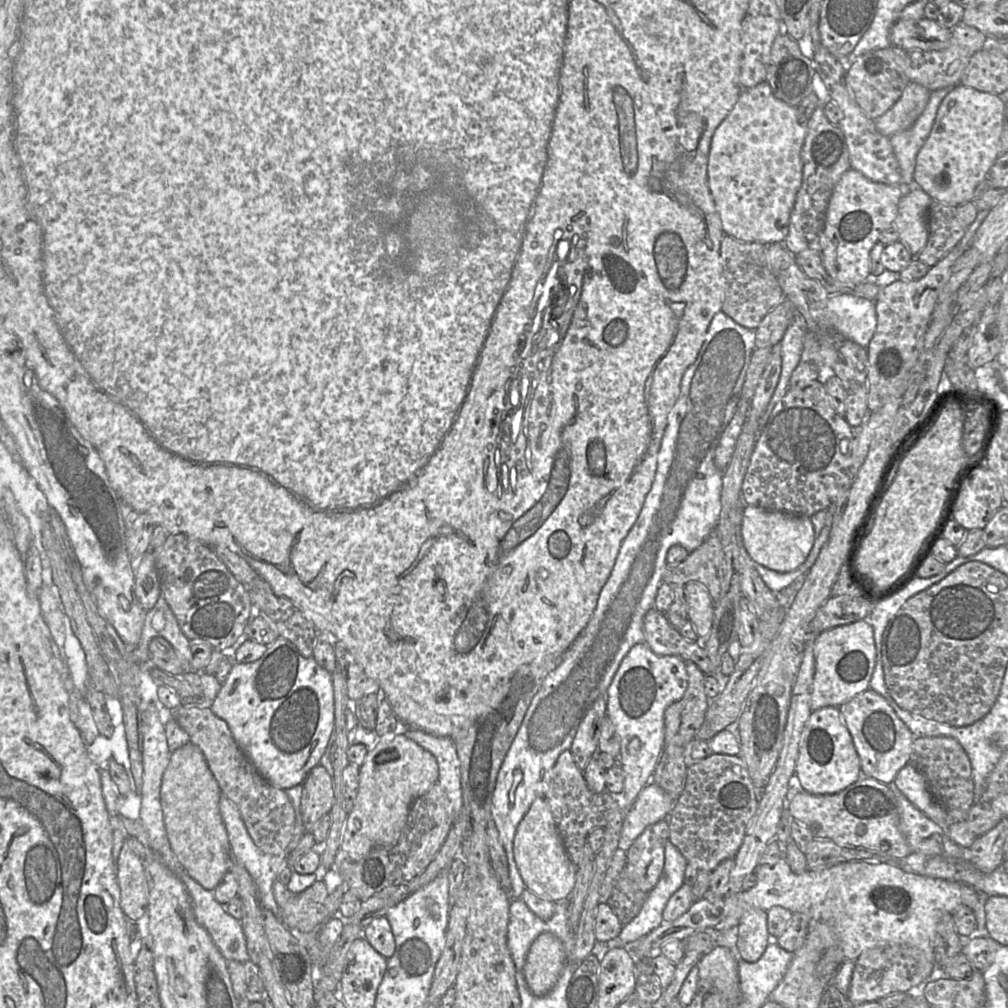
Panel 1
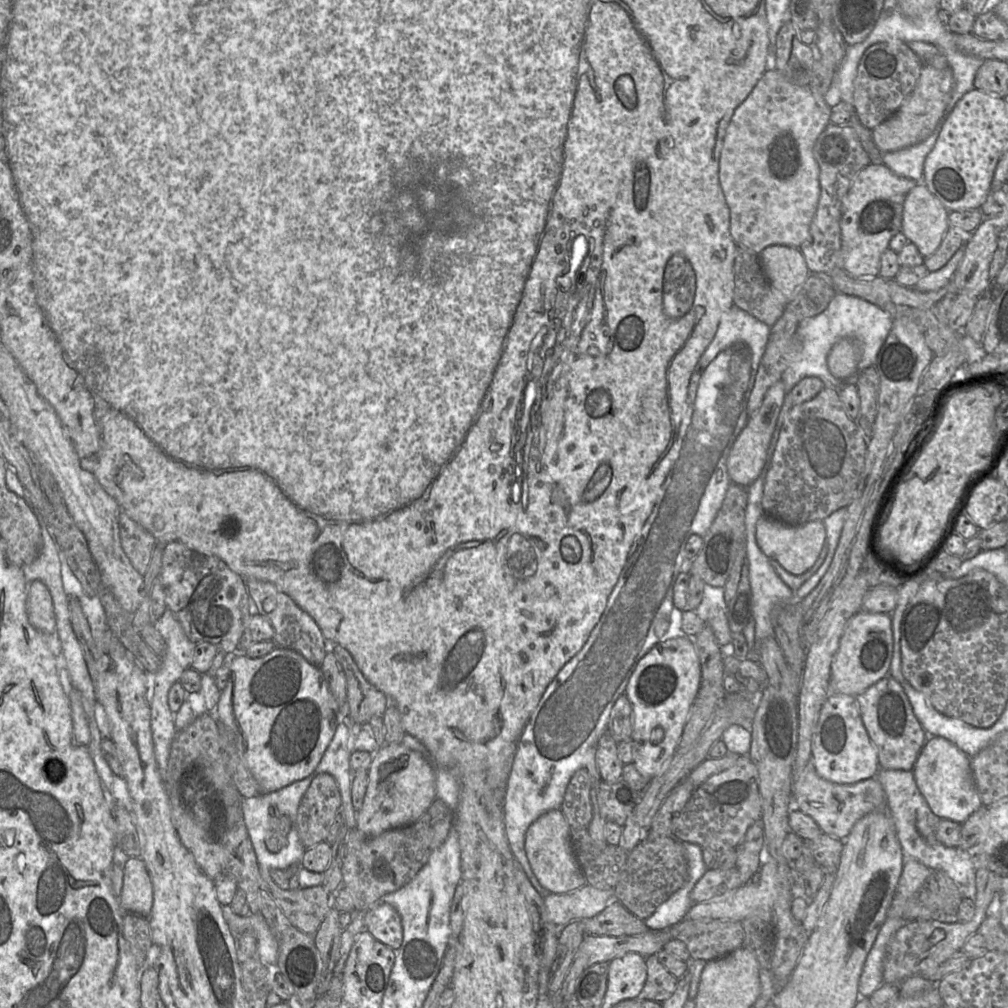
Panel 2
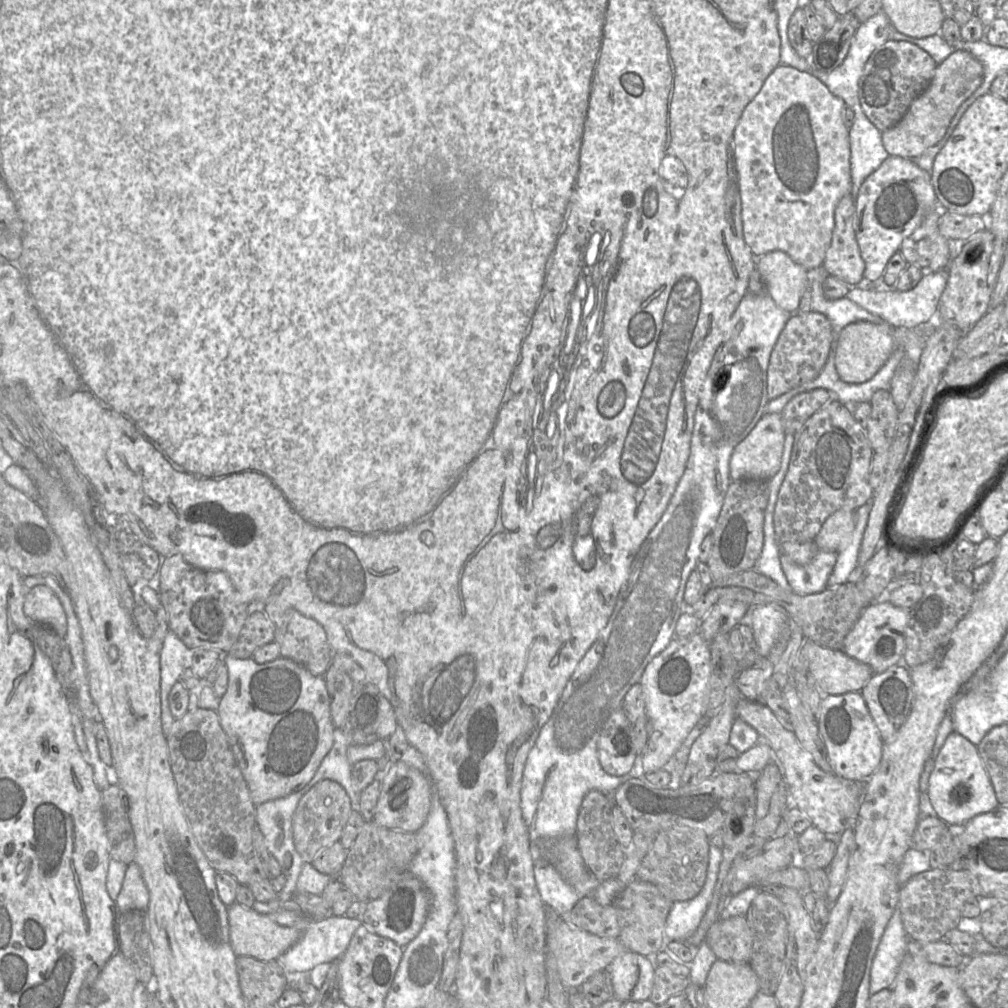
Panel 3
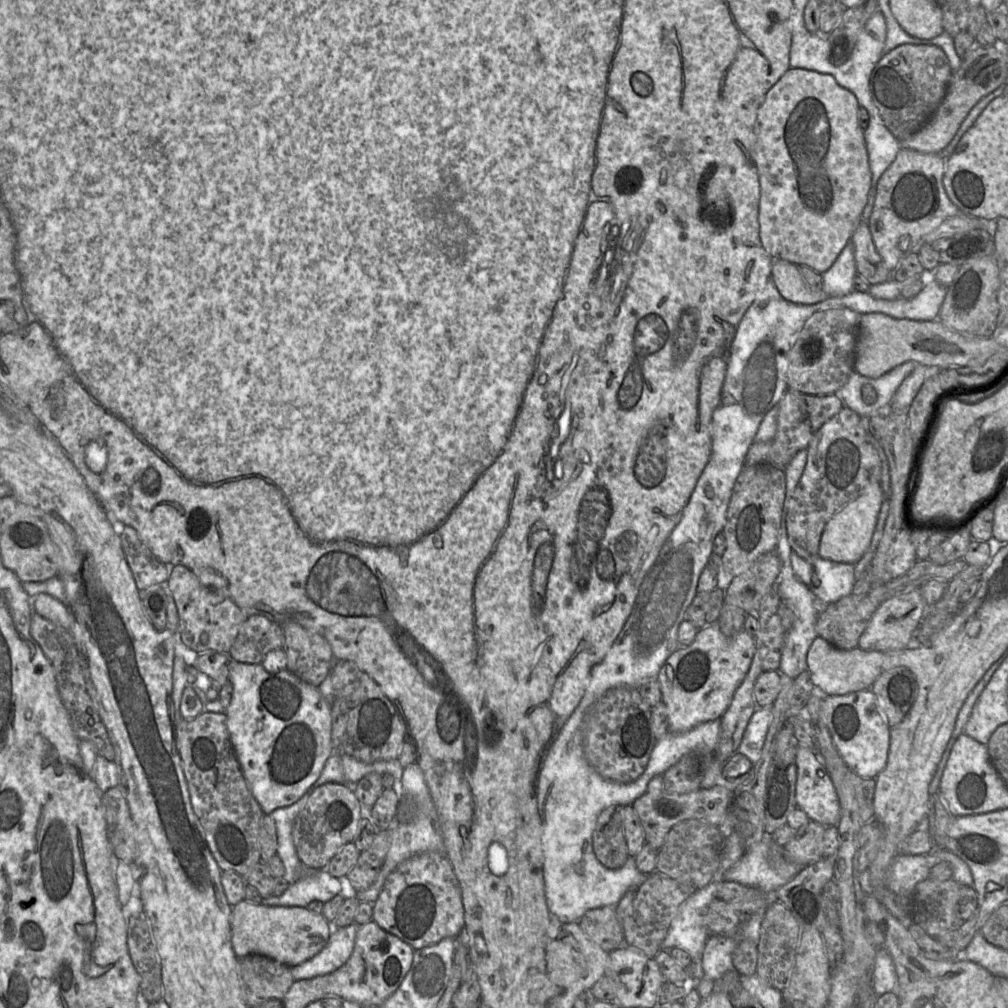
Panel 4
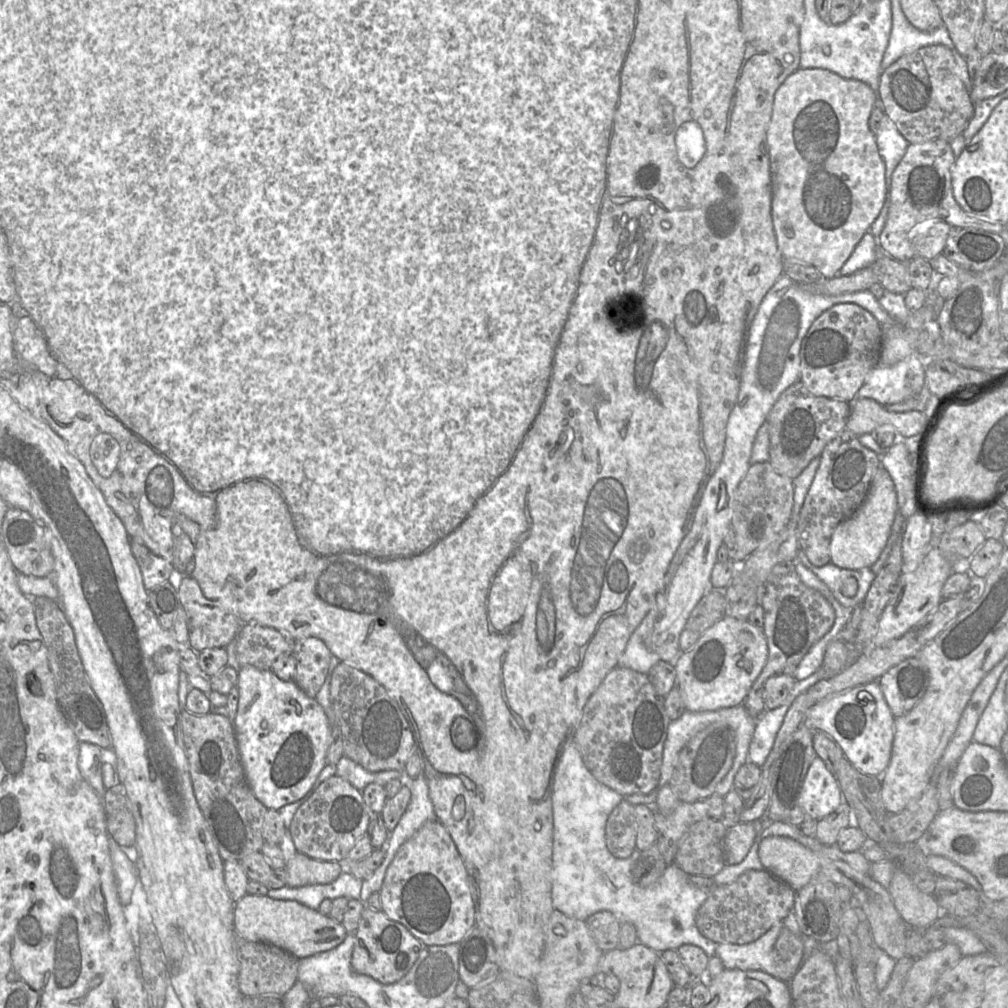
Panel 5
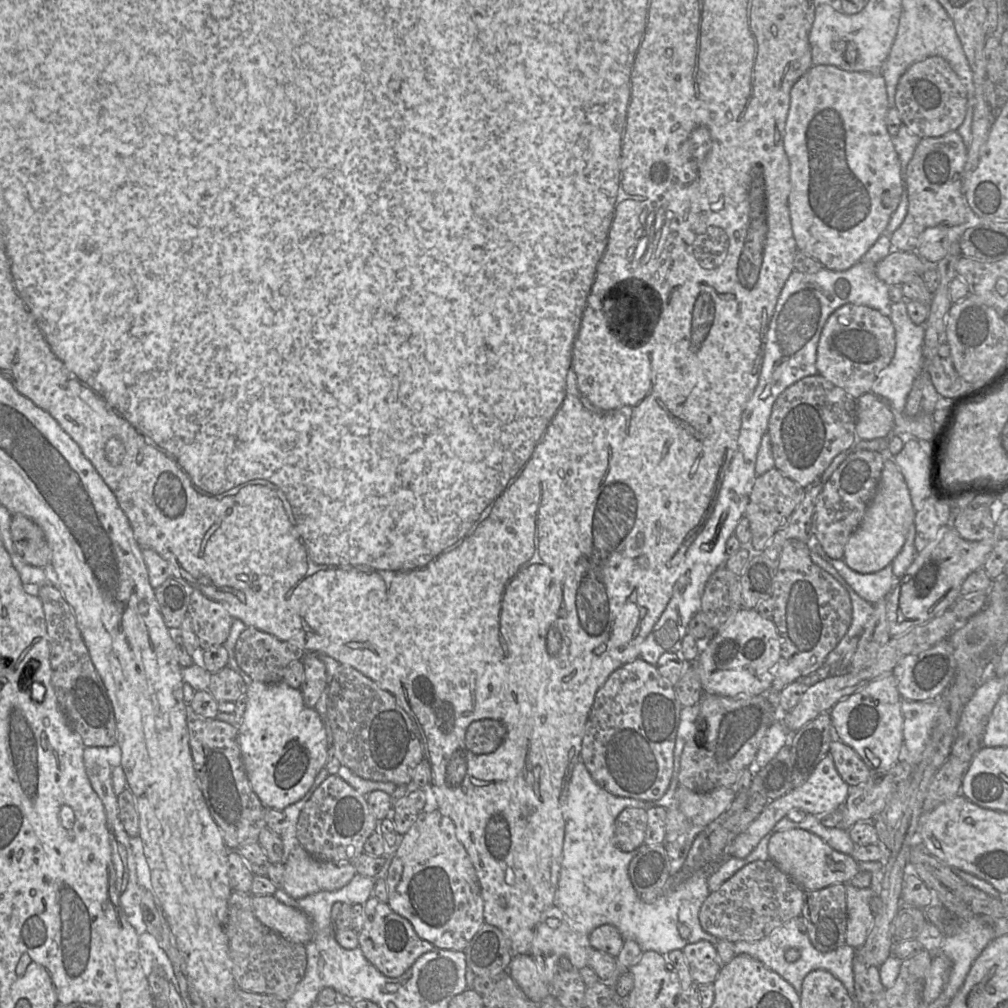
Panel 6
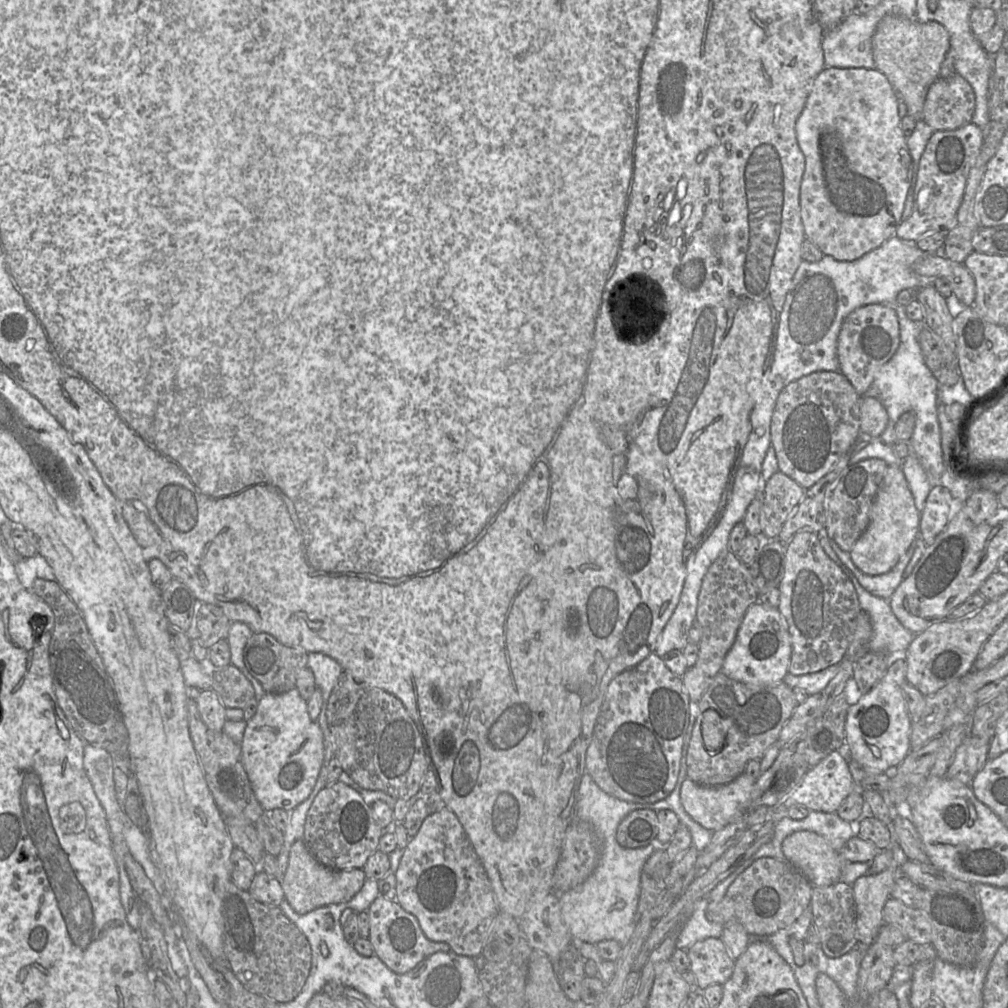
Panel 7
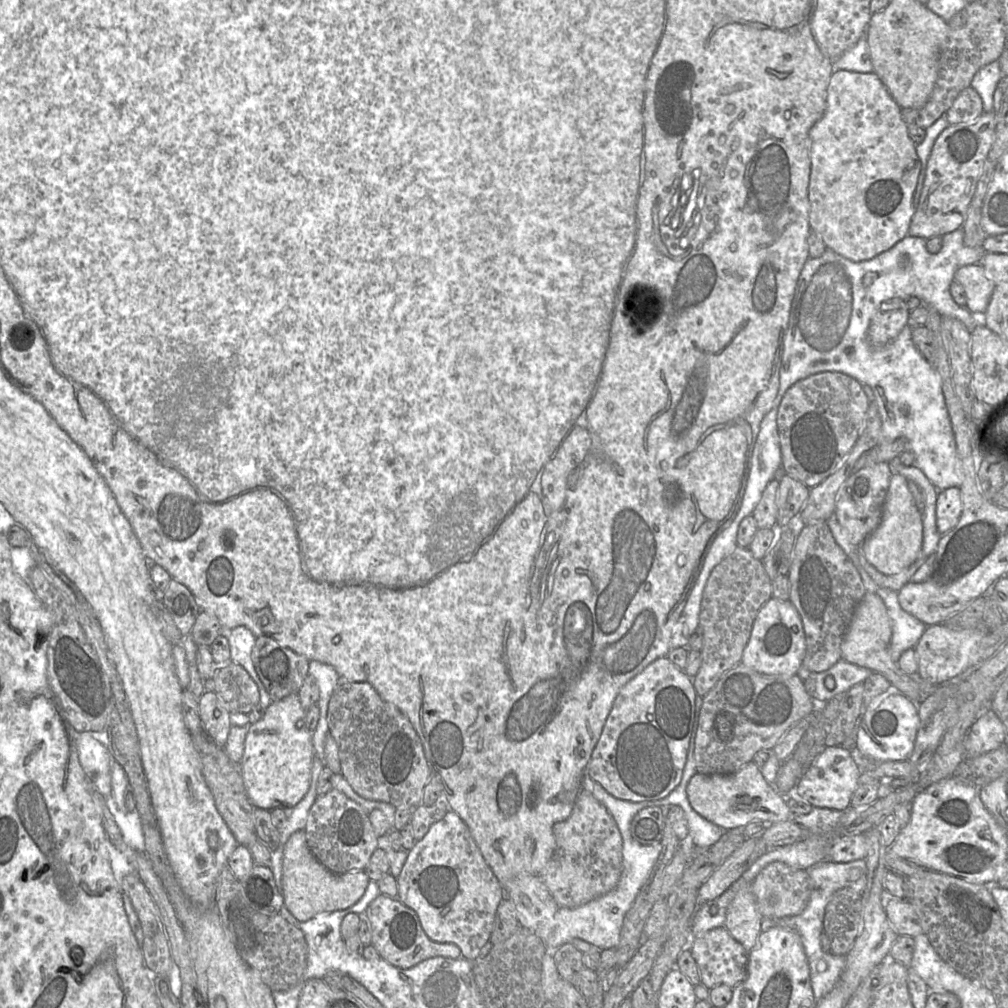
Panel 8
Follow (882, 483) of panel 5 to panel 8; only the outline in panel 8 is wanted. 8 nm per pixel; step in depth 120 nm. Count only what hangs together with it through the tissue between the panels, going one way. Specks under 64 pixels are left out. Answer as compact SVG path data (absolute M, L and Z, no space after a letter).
M898 473L892 474L881 521L873 533L860 545L860 550L866 561L885 575L900 573L917 559L922 548L922 514L915 505L907 481Z

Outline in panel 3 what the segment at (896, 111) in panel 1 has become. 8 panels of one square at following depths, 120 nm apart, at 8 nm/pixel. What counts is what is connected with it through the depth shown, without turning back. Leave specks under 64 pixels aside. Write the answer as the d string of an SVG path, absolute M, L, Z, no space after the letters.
M954 50L938 64L929 86L912 102L904 117L882 132L882 143L889 156L915 158L944 137L961 104L981 85L983 66L971 53Z

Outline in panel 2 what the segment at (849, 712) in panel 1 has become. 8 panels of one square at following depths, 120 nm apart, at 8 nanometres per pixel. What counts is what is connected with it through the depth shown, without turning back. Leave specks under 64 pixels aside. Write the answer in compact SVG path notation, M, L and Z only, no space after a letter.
M887 676L856 696L868 736L878 754L882 770L911 770L928 735L916 718L910 701L901 686Z

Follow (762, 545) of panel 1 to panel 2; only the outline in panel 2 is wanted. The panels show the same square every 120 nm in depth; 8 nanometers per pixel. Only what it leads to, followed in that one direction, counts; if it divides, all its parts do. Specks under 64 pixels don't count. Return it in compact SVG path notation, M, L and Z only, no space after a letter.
M764 514L756 524L756 542L762 552L793 575L802 575L815 564L825 542L826 529L820 520L787 525Z

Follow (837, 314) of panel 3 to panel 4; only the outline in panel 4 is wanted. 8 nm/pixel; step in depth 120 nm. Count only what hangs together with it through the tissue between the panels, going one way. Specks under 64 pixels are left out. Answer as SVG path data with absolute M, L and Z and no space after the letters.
M849 242L833 265L822 273L822 290L830 297L842 297L854 290L857 269L853 245Z

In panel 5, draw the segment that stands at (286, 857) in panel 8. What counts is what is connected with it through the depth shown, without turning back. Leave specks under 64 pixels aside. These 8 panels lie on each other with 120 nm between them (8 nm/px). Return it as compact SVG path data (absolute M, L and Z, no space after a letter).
M300 852L286 863L285 870L285 886L290 887L330 883L344 871L339 861L316 860Z

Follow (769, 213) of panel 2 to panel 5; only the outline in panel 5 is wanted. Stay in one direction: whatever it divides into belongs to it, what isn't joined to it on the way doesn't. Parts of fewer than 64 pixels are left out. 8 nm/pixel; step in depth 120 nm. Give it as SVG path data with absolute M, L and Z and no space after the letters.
M799 68L790 74L777 89L766 140L769 149L771 171L771 216L777 247L784 260L796 260L815 267L824 278L833 278L852 254L856 245L869 231L887 201L888 187L885 176L885 163L879 154L875 134L869 127L869 118L878 98L877 93L866 83L844 78L832 71L821 68Z

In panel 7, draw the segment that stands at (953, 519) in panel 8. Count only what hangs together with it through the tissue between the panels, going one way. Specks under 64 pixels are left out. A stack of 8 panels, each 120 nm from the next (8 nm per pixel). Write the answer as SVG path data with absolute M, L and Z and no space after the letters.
M934 483L920 513L919 531L926 546L932 545L945 529L955 511L951 492L940 483Z

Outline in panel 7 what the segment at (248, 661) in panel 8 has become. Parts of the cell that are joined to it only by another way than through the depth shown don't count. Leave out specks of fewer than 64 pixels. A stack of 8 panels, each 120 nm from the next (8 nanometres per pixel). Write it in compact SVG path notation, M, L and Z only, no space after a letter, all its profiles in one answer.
M235 621L231 623L226 641L230 648L231 664L237 667L246 679L252 684L255 691L254 698L260 700L266 691L261 684L248 672L243 659L243 650L245 645L253 634L251 629L242 622Z

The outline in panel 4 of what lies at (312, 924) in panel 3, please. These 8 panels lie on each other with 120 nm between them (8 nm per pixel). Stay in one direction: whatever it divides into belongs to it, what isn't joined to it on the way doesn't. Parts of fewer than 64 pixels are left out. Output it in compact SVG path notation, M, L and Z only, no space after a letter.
M356 923L345 927L333 927L327 944L318 954L291 967L294 980L310 979L340 968L353 951L358 927Z

